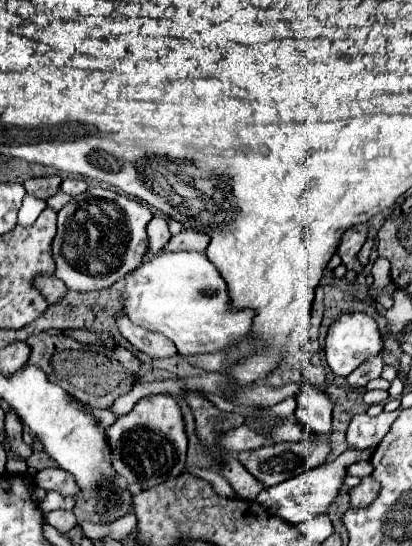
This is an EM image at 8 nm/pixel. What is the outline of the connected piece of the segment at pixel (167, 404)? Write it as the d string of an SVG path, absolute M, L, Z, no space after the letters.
M169 394L141 398L131 412L115 420L115 424L107 430L107 440L111 448L113 470L131 486L137 484L145 490L175 478L185 470L187 434L183 426L183 414L177 400Z

